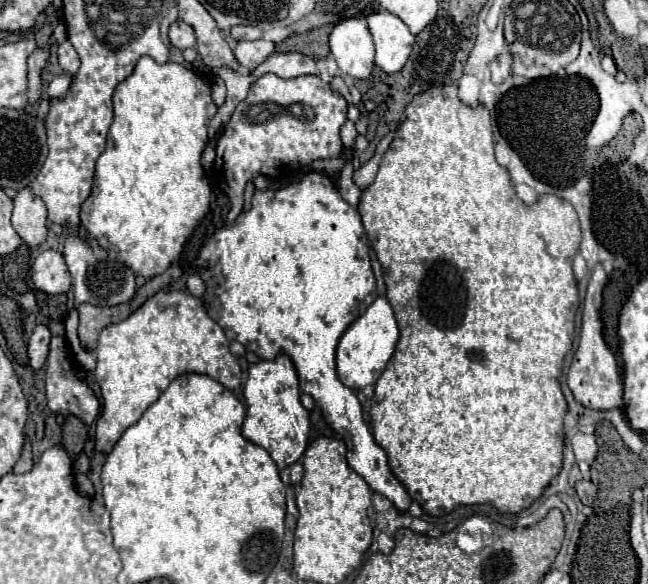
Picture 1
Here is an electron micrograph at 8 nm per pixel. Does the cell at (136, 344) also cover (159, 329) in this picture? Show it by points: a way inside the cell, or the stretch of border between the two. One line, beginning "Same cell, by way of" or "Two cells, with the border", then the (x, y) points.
Same cell, by way of (161, 334)

